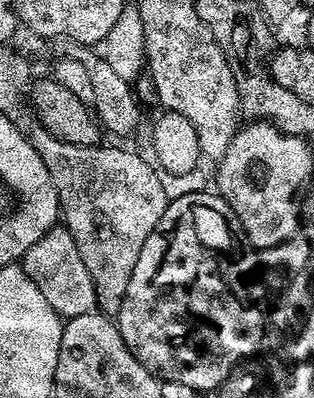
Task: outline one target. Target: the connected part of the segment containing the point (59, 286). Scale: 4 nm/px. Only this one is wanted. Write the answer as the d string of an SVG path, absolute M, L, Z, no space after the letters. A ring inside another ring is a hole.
M57 226L52 228L22 258L24 272L42 290L42 298L50 302L50 306L61 316L77 316L87 312L97 311L96 291L94 290L94 278L90 278L90 270L86 270L86 264L82 262L82 254L78 254L78 246L74 246L74 238L67 228Z

